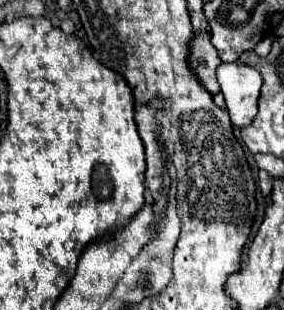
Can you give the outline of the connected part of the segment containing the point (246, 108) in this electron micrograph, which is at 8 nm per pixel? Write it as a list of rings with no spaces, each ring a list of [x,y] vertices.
[[[227,62],[219,64],[217,80],[225,94],[225,106],[231,122],[239,128],[251,124],[257,114],[259,88],[263,84],[261,74],[243,62]]]

